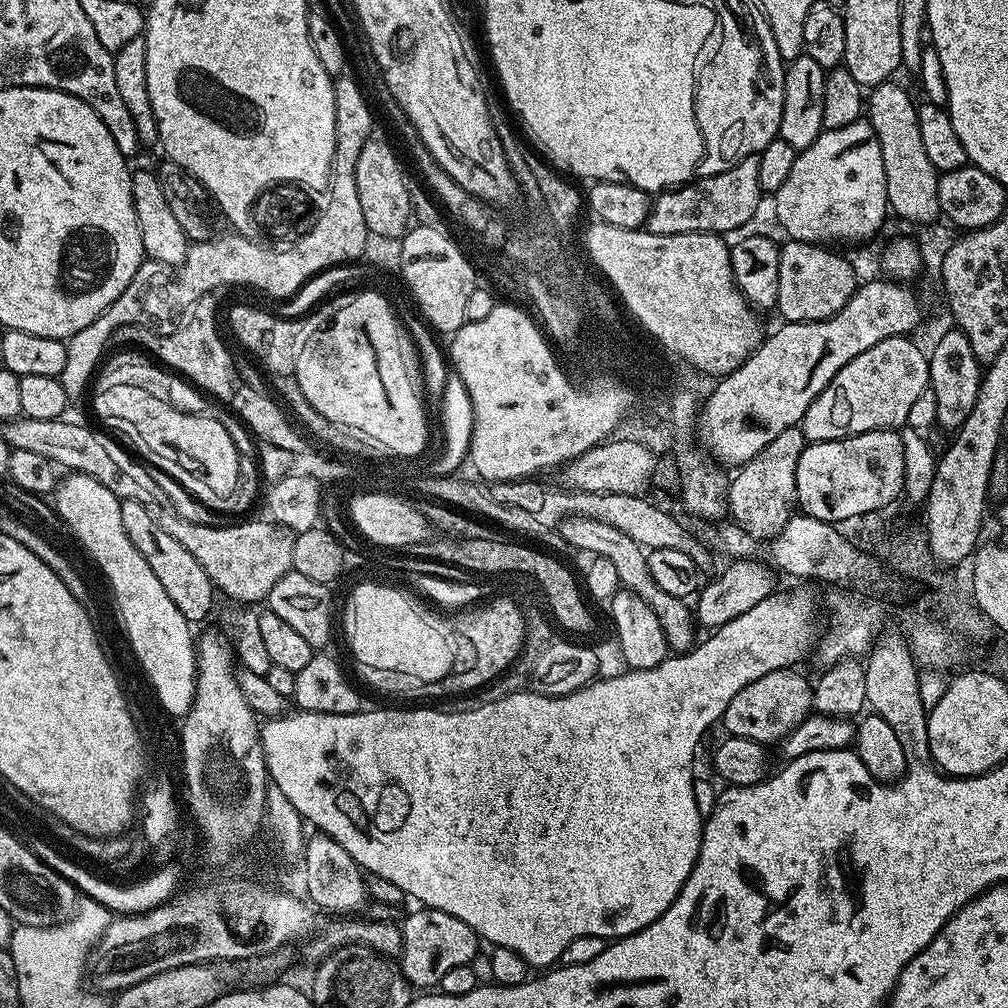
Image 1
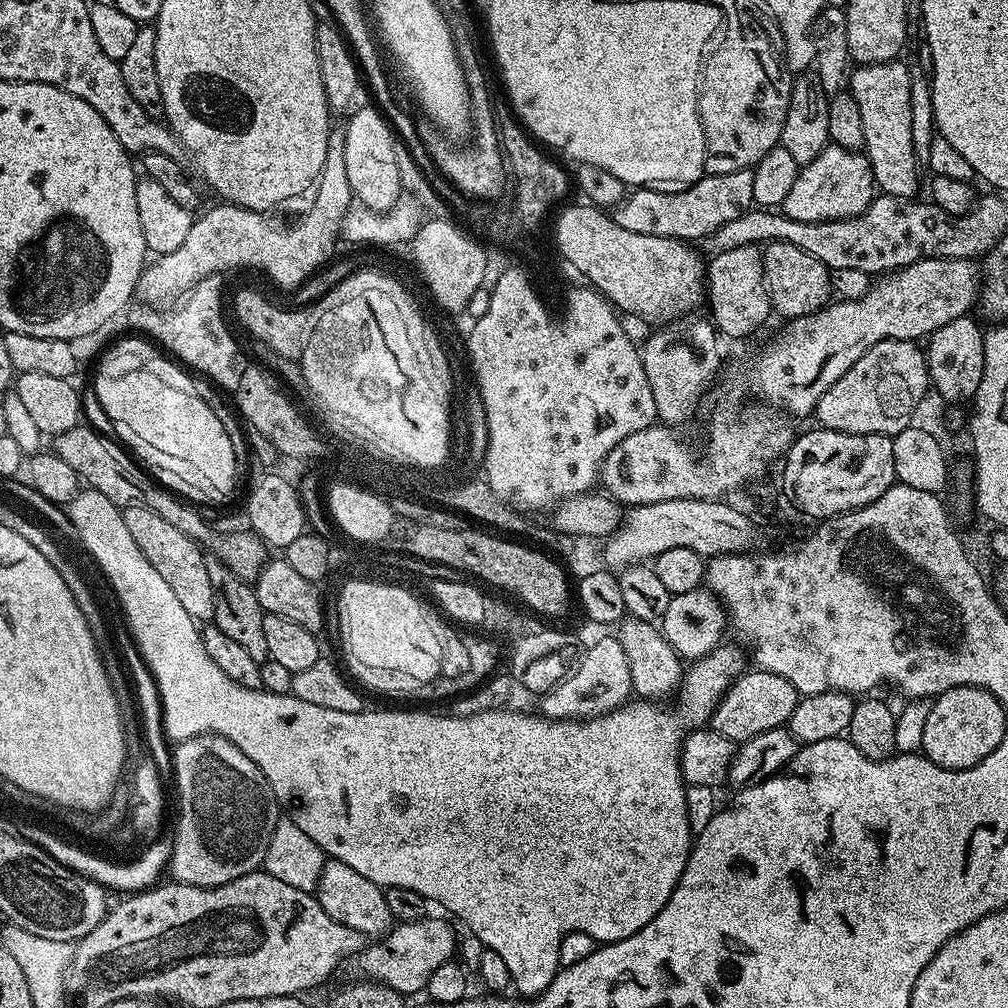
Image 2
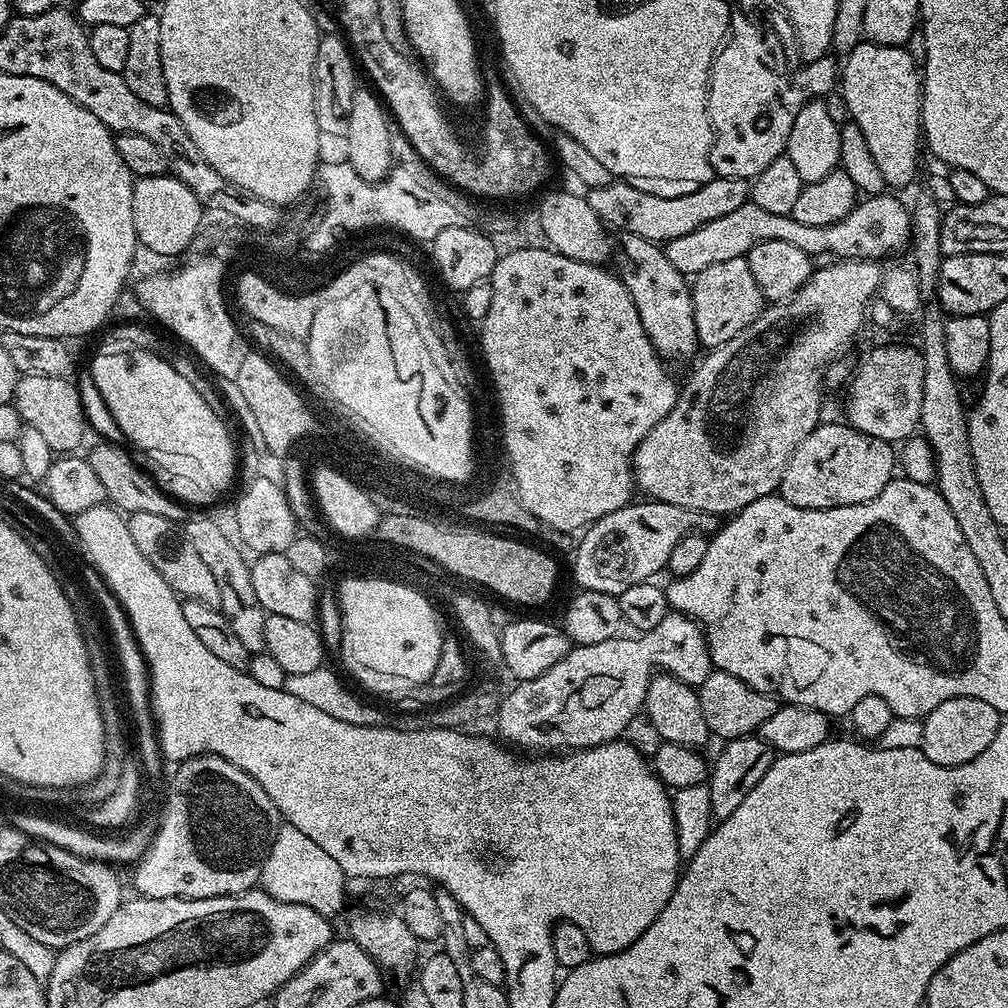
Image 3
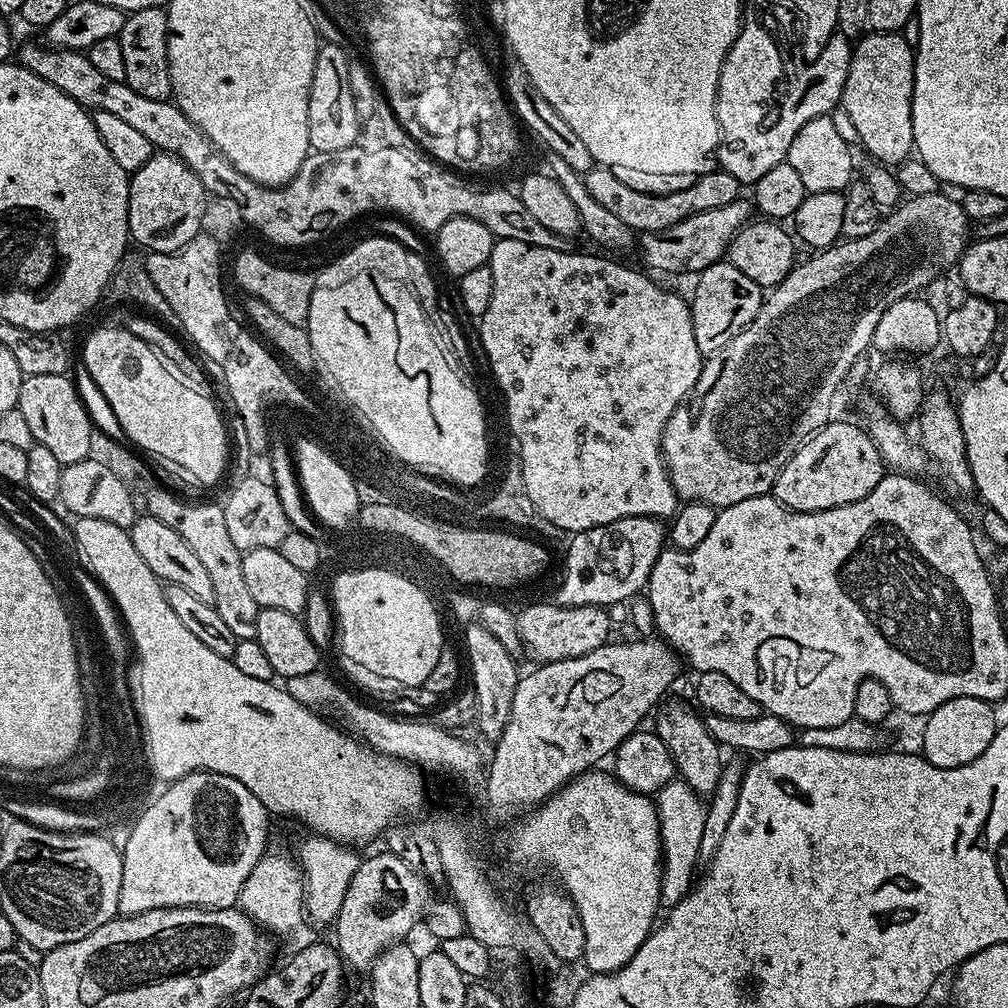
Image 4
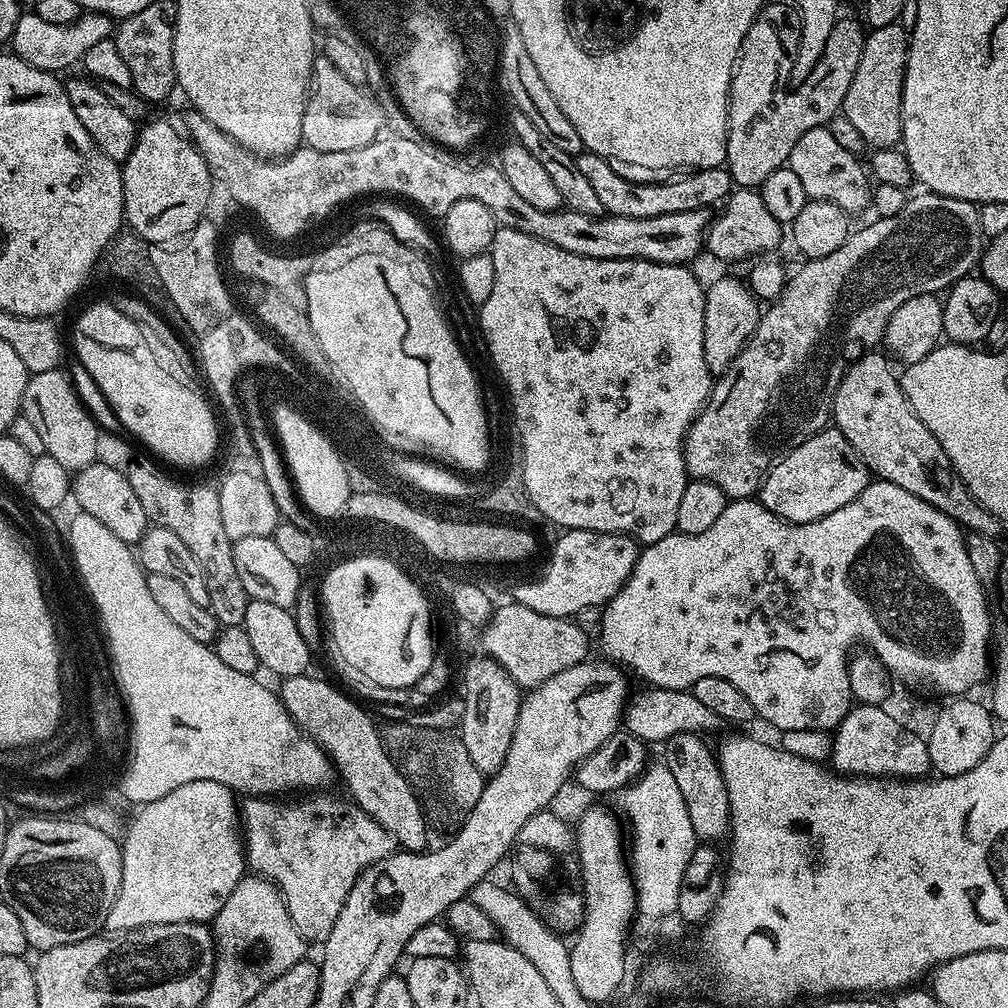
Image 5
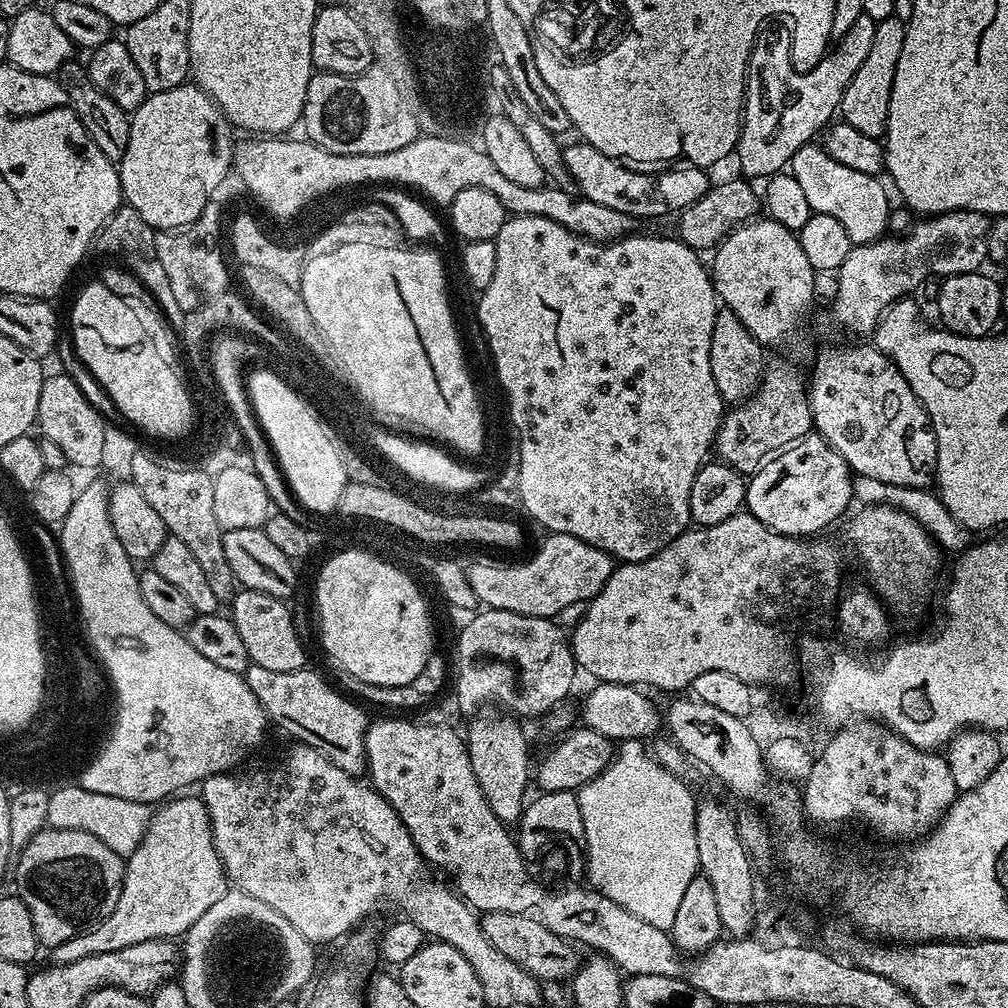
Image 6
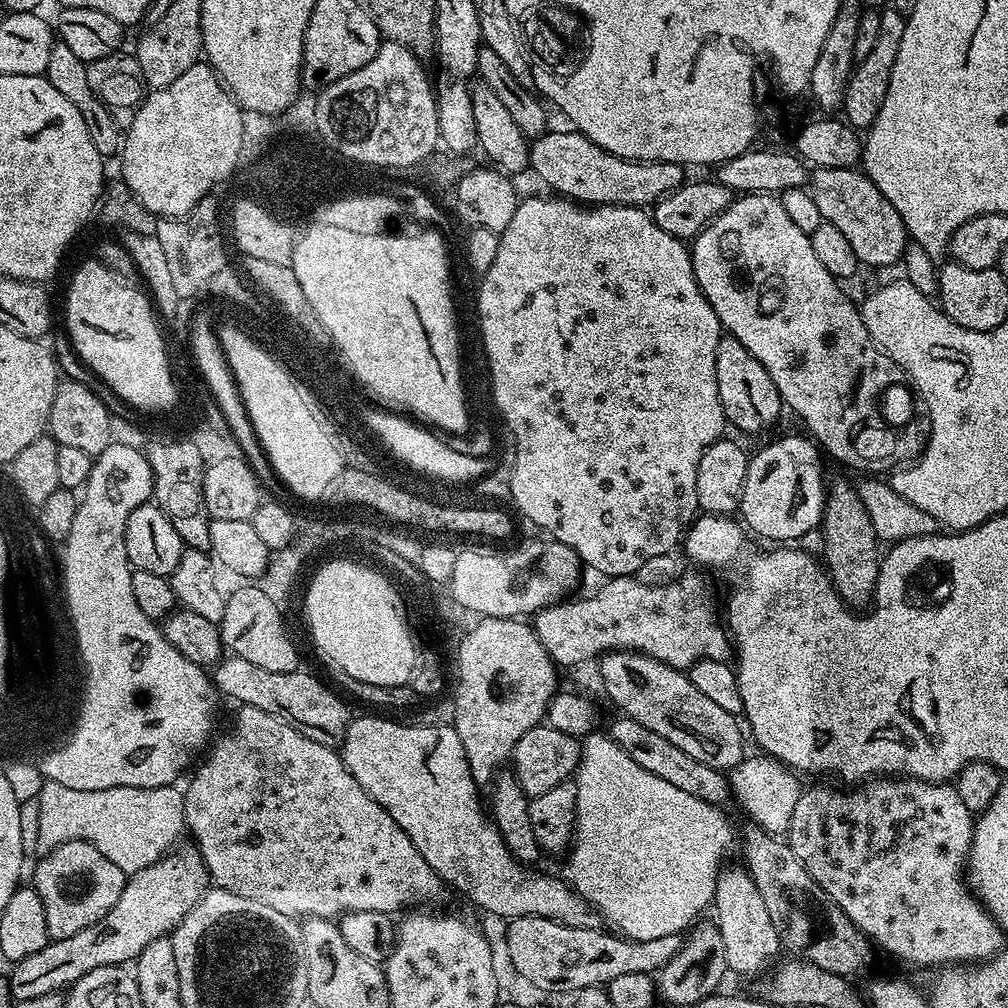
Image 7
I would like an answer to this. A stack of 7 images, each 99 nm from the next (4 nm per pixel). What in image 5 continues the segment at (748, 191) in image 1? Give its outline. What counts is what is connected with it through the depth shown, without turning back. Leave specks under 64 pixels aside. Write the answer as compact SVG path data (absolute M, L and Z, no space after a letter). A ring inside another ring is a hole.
M587 150L575 157L574 162L590 182L594 195L602 201L604 211L609 216L658 218L658 214L679 214L681 210L702 210L703 208L712 210L727 200L734 188L732 176L724 166L698 168L687 174L677 175L680 176L677 180L660 180L657 184L643 184L640 180L627 180L620 173L623 171L613 161Z

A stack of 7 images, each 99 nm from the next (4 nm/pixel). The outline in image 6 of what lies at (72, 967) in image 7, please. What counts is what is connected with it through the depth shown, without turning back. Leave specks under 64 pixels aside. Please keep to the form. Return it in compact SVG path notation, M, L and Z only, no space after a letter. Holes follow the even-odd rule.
M196 794L177 795L155 809L142 842L127 857L122 890L112 913L96 927L51 949L51 959L69 964L94 954L126 950L137 942L183 937L229 891L230 881L214 846L204 801Z

